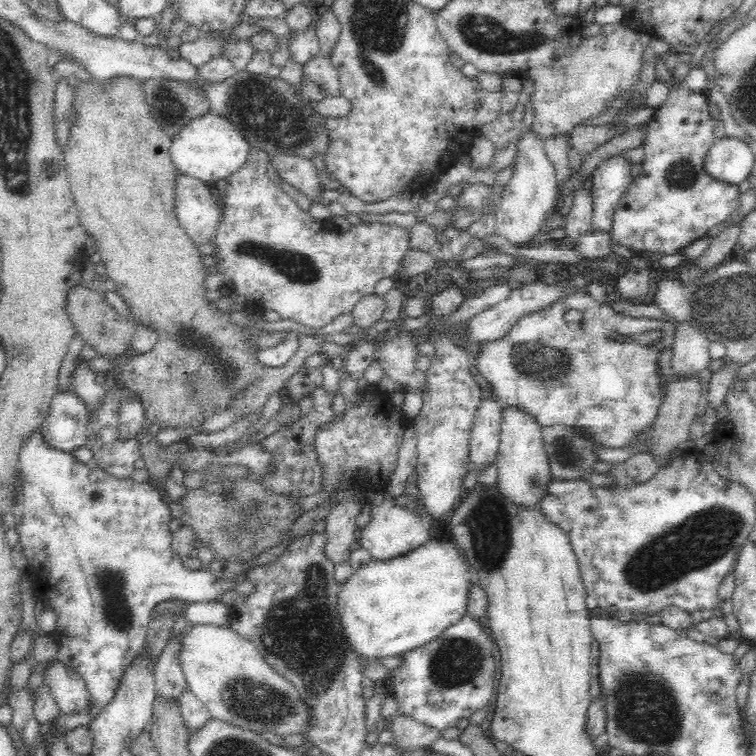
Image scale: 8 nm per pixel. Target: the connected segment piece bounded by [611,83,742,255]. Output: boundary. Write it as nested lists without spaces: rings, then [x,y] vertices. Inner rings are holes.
[[[685,83],[670,87],[670,96],[655,108],[655,113],[647,122],[646,138],[640,149],[644,153],[640,174],[633,178],[622,195],[612,222],[611,233],[618,244],[640,254],[644,251],[654,254],[676,254],[706,235],[711,228],[722,224],[732,212],[740,208],[742,188],[740,183],[724,182],[706,170],[705,156],[714,145],[715,119],[709,109],[705,92],[692,92]]]

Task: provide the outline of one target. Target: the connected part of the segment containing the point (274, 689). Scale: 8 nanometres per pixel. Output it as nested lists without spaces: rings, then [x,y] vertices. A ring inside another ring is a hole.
[[[189,623],[178,636],[178,647],[178,660],[187,688],[204,704],[213,718],[256,733],[266,731],[278,736],[301,735],[306,728],[309,717],[307,708],[293,686],[266,664],[251,642],[236,634],[228,625]]]

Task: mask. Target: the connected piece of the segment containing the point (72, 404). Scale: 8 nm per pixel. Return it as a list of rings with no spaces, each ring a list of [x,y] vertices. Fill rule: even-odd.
[[[72,390],[56,392],[40,429],[46,443],[60,450],[75,451],[85,446],[89,426],[90,409]]]

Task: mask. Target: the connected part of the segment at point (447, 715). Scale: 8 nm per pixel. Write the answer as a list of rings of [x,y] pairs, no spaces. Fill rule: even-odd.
[[[464,614],[453,626],[446,628],[432,642],[410,650],[402,656],[398,669],[389,672],[383,685],[387,688],[386,696],[392,696],[398,702],[398,712],[406,713],[416,720],[438,729],[440,732],[454,727],[462,718],[473,712],[488,707],[494,696],[494,657],[492,657],[492,635],[477,618]]]

